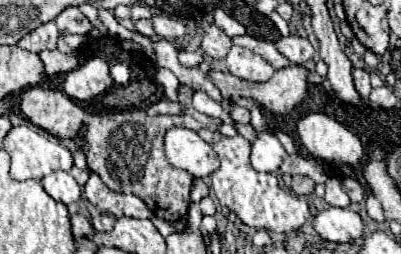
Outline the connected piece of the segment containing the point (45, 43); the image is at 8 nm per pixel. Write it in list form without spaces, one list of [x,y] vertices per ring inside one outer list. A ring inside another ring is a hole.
[[[53,21],[39,25],[37,29],[33,29],[31,33],[27,33],[17,45],[25,51],[31,53],[39,53],[43,49],[57,49],[57,37],[59,37],[59,29]]]

